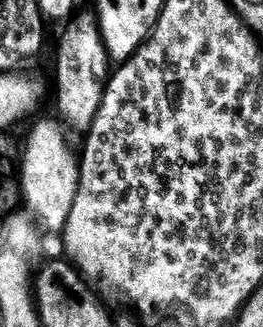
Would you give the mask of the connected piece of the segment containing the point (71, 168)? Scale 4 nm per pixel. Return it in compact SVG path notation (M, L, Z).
M42 120L33 128L26 144L24 140L20 156L20 188L29 208L44 220L45 226L52 232L61 233L75 204L81 167L68 144L67 129L59 124L54 120Z

